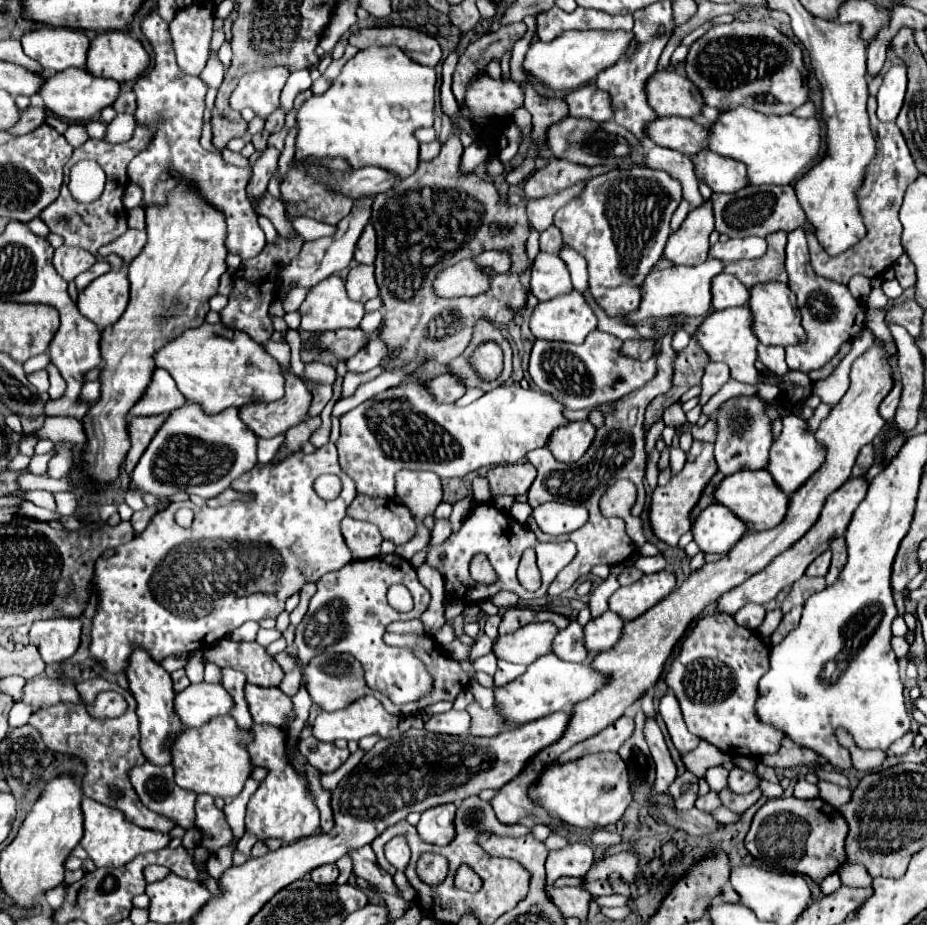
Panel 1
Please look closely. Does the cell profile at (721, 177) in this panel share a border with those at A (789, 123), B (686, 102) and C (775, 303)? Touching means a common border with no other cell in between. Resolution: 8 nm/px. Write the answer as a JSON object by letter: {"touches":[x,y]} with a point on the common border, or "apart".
{"A":{"touches":[731,158]},"B":"apart","C":"apart"}

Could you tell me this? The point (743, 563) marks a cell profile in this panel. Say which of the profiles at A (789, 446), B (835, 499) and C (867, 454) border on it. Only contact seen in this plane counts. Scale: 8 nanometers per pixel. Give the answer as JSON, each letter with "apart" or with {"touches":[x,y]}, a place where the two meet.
{"A":{"touches":[817,467]},"B":{"touches":[786,548]},"C":{"touches":[856,458]}}

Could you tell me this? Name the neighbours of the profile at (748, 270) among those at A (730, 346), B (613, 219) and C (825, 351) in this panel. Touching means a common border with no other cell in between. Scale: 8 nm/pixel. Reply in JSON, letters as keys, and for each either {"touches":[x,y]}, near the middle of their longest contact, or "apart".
{"A":"apart","B":"apart","C":{"touches":[784,258]}}

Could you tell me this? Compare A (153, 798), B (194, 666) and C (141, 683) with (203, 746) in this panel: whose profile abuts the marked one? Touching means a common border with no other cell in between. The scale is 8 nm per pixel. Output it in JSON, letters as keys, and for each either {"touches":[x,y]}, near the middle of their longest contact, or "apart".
{"A":{"touches":[178,784]},"B":"apart","C":{"touches":[170,744]}}

